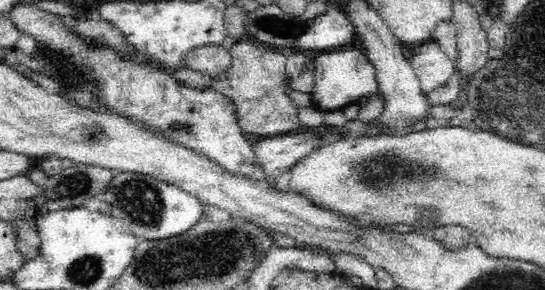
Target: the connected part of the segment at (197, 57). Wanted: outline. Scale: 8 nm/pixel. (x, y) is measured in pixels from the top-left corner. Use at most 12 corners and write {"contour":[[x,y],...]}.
{"contour":[[199,47],[185,55],[185,69],[223,77],[231,49]]}

